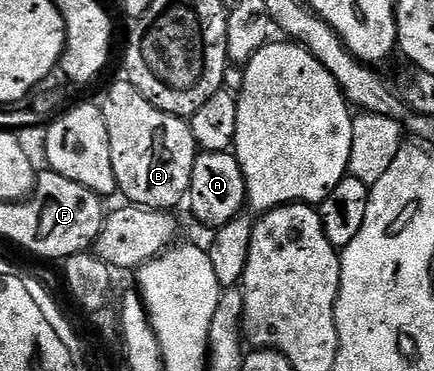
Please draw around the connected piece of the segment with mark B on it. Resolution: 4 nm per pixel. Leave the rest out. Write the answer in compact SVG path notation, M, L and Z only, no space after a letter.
M121 80L110 86L106 99L100 102L104 124L108 124L108 144L112 152L112 168L116 172L116 180L121 197L126 197L127 203L143 206L145 210L173 211L173 206L183 205L184 199L190 193L192 168L198 159L199 148L190 131L189 121L178 118L174 114L156 108L145 96L129 82Z

